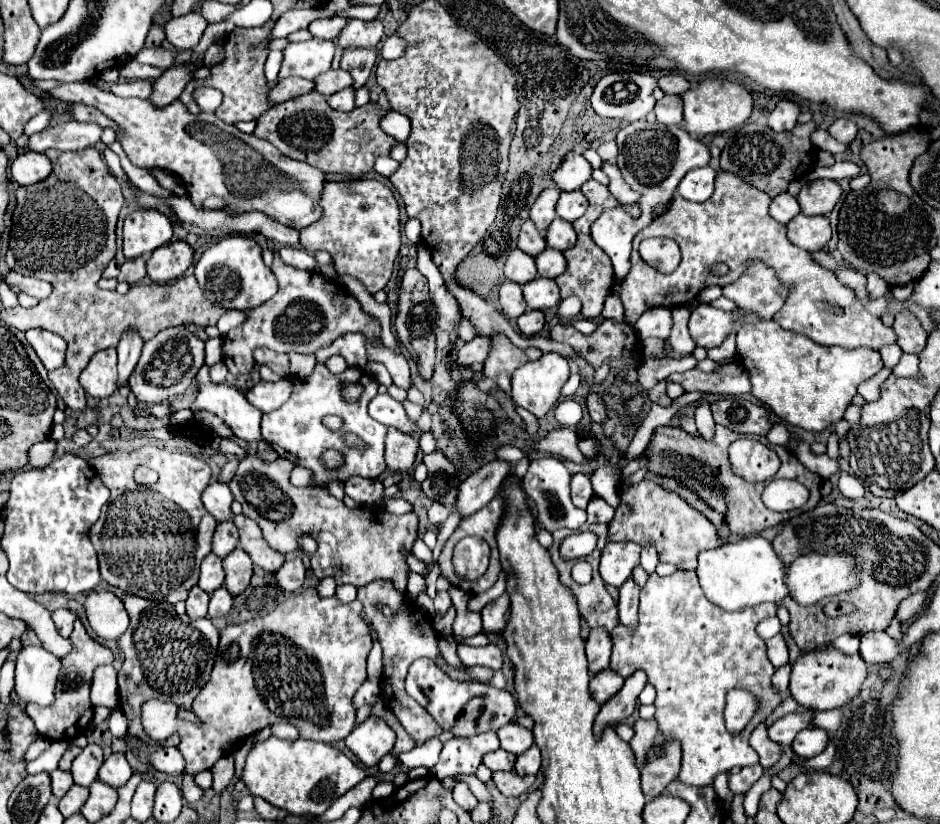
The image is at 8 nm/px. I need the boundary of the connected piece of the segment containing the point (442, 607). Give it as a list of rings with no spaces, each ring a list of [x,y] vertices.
[[[446,590],[436,592],[436,598],[434,598],[434,608],[436,608],[436,612],[446,612],[446,610],[450,608],[450,604],[452,604],[452,600],[450,600],[450,594],[448,594]]]

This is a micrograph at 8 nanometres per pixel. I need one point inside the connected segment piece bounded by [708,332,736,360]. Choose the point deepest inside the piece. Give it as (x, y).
(727, 349)

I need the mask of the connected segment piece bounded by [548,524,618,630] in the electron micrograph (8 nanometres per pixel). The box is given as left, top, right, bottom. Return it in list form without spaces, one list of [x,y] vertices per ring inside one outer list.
[[[586,524],[586,530],[594,530],[594,532],[598,534],[598,546],[596,546],[596,550],[594,550],[594,558],[588,558],[588,562],[590,562],[590,566],[592,566],[592,570],[594,570],[594,576],[592,576],[592,582],[590,582],[590,584],[586,584],[586,586],[576,584],[576,582],[572,580],[572,576],[570,576],[572,562],[564,562],[564,560],[560,558],[560,554],[558,554],[558,546],[560,546],[560,542],[562,542],[562,538],[574,534],[572,530],[568,530],[568,528],[560,528],[560,530],[550,532],[552,538],[554,538],[554,544],[550,546],[548,552],[550,552],[552,560],[554,560],[554,566],[556,566],[558,574],[560,574],[560,582],[562,582],[566,588],[570,588],[570,592],[574,594],[574,598],[576,598],[576,602],[578,602],[578,610],[580,610],[582,620],[586,620],[590,628],[606,628],[606,630],[612,630],[612,628],[618,624],[618,608],[616,608],[616,602],[614,602],[612,596],[608,594],[608,590],[606,590],[606,586],[604,586],[604,582],[602,582],[602,578],[600,578],[600,574],[598,574],[600,552],[602,552],[602,548],[604,548],[606,542],[608,542],[608,524]]]

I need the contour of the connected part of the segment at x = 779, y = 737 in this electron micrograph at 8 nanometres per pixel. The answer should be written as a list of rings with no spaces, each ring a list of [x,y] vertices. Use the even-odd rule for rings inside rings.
[[[800,710],[796,714],[786,714],[784,718],[780,718],[778,722],[774,722],[770,728],[768,728],[768,736],[770,740],[778,742],[778,744],[792,744],[794,736],[804,730],[804,728],[810,728],[812,724],[808,724],[808,720],[812,718],[812,710]]]

